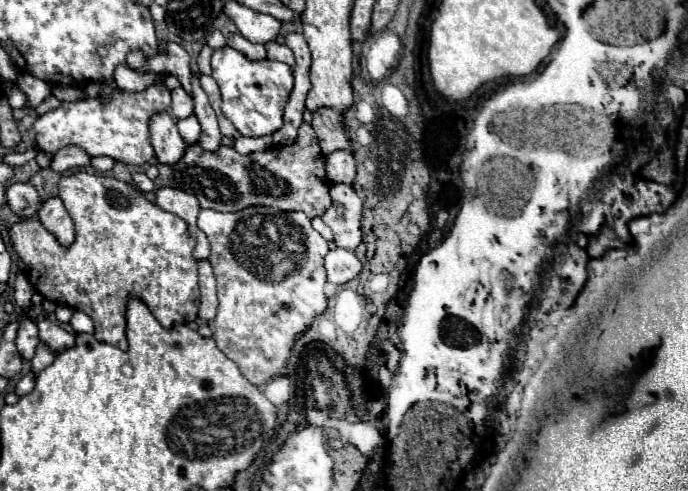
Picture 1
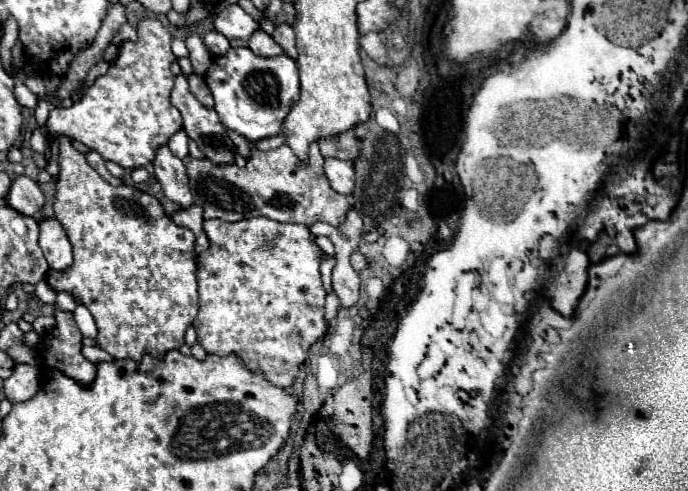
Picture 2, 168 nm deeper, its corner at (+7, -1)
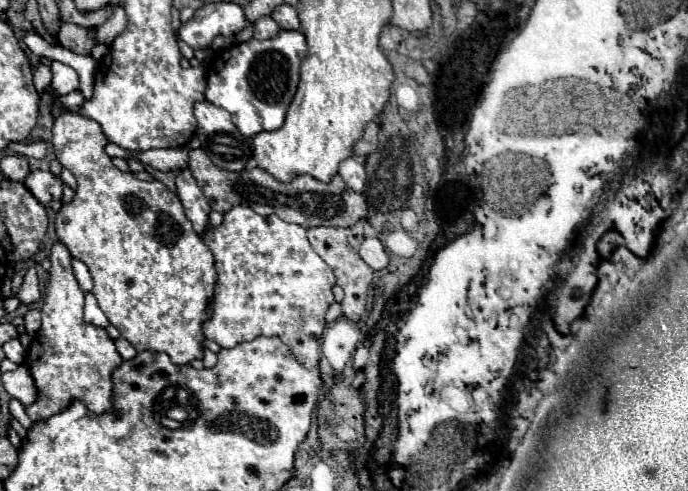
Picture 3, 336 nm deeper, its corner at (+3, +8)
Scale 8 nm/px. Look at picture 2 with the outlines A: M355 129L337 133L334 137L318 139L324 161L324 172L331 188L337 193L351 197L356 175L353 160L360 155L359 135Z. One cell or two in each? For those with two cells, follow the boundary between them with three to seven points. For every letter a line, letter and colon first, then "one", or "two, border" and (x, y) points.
A: two, border (325, 158), (330, 156), (352, 161)

